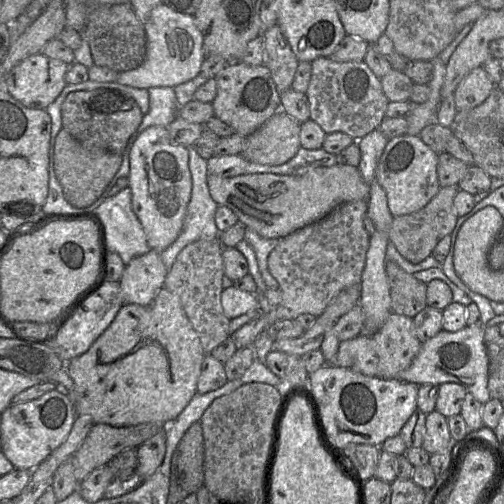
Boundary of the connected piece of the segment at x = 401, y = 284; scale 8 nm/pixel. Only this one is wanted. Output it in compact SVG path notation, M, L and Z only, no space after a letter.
M393 261L386 262L391 312L414 318L427 305L427 284L407 273Z

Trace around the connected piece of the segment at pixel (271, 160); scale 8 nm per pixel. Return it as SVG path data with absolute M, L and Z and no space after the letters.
M280 109L258 130L245 137L241 155L251 163L263 165L286 163L301 147L300 124Z

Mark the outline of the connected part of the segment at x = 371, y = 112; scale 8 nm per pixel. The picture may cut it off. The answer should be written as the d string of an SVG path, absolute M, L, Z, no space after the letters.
M318 57L311 66L311 79L305 93L310 119L326 134L343 132L358 141L379 128L390 101L383 91L381 78L364 61L337 62L330 57Z

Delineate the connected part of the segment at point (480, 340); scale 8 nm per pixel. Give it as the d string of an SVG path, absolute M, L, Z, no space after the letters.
M484 325L466 326L457 332L441 330L436 336L422 343L411 365L397 374L397 380L416 385L453 382L463 385L466 391L481 404L489 401L488 356L484 341Z

